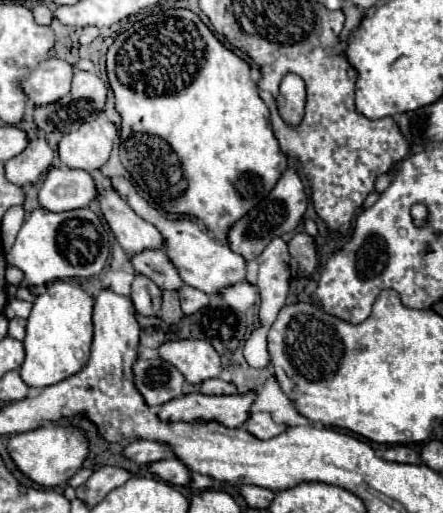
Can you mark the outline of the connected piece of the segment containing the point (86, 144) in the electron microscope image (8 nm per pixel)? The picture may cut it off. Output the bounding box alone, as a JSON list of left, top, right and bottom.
[58,119,118,171]

